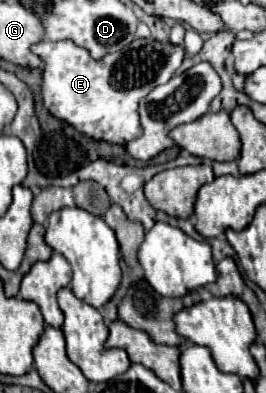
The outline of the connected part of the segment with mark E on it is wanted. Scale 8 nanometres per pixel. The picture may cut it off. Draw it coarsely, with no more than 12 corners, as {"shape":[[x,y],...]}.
{"shape":[[135,39],[93,59],[73,41],[31,47],[43,105],[77,131],[141,137],[139,99],[183,45]]}

